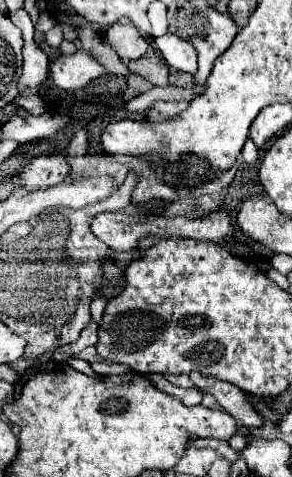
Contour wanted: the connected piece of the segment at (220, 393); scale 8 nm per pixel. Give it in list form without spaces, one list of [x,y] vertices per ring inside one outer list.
[[[190,373],[190,379],[194,383],[194,387],[210,393],[218,405],[230,413],[238,423],[244,423],[246,427],[258,427],[262,423],[260,415],[252,409],[252,405],[246,399],[246,393],[242,389],[238,389],[236,385],[230,385],[228,381],[218,381],[218,379],[210,379],[210,377],[202,377],[200,373]]]

